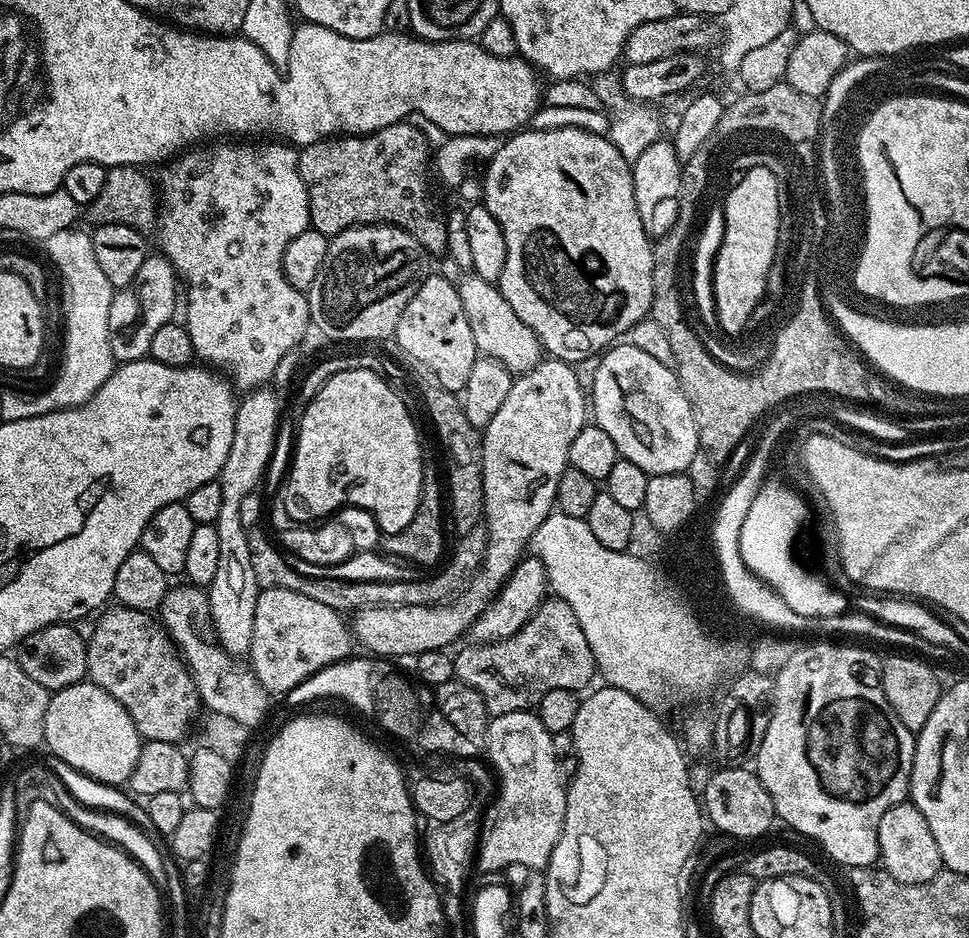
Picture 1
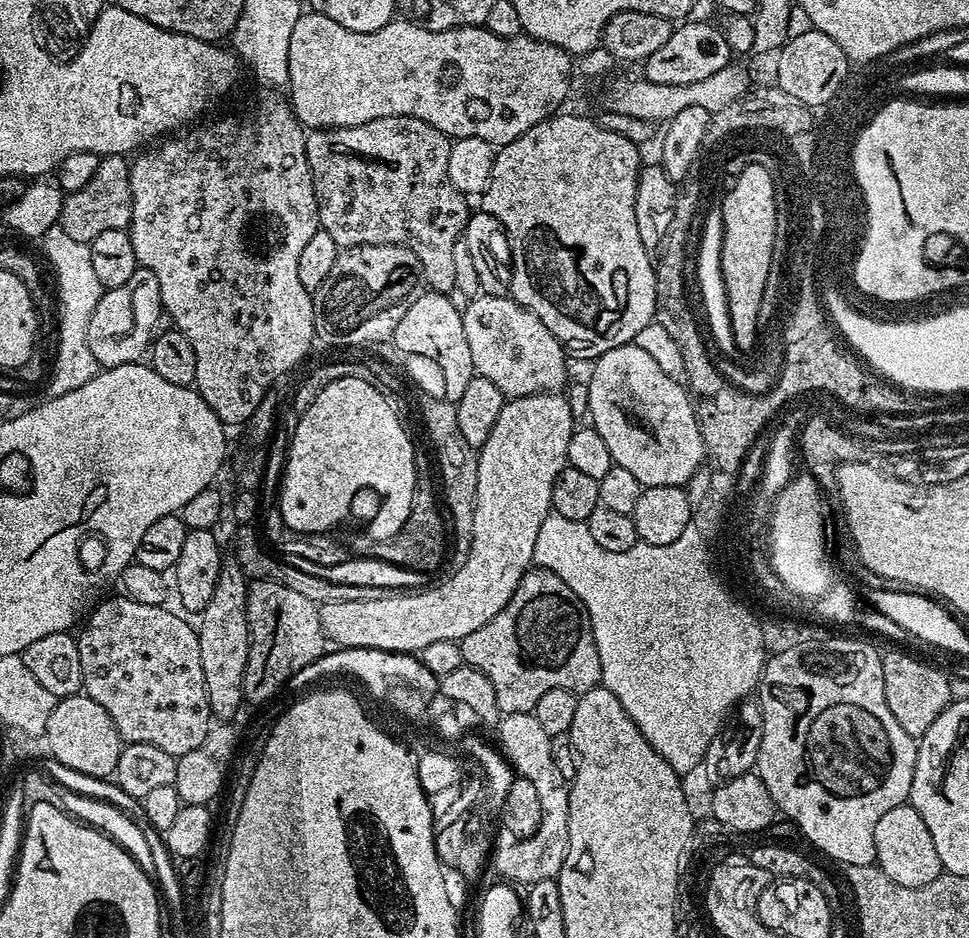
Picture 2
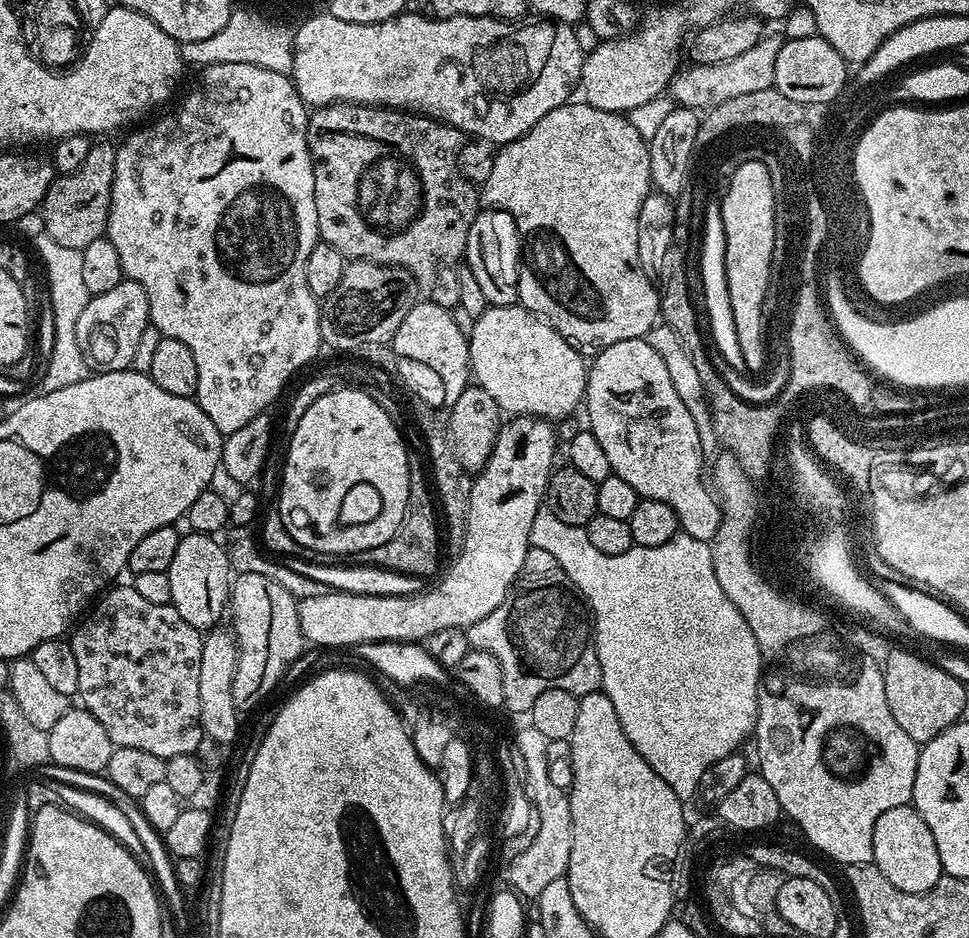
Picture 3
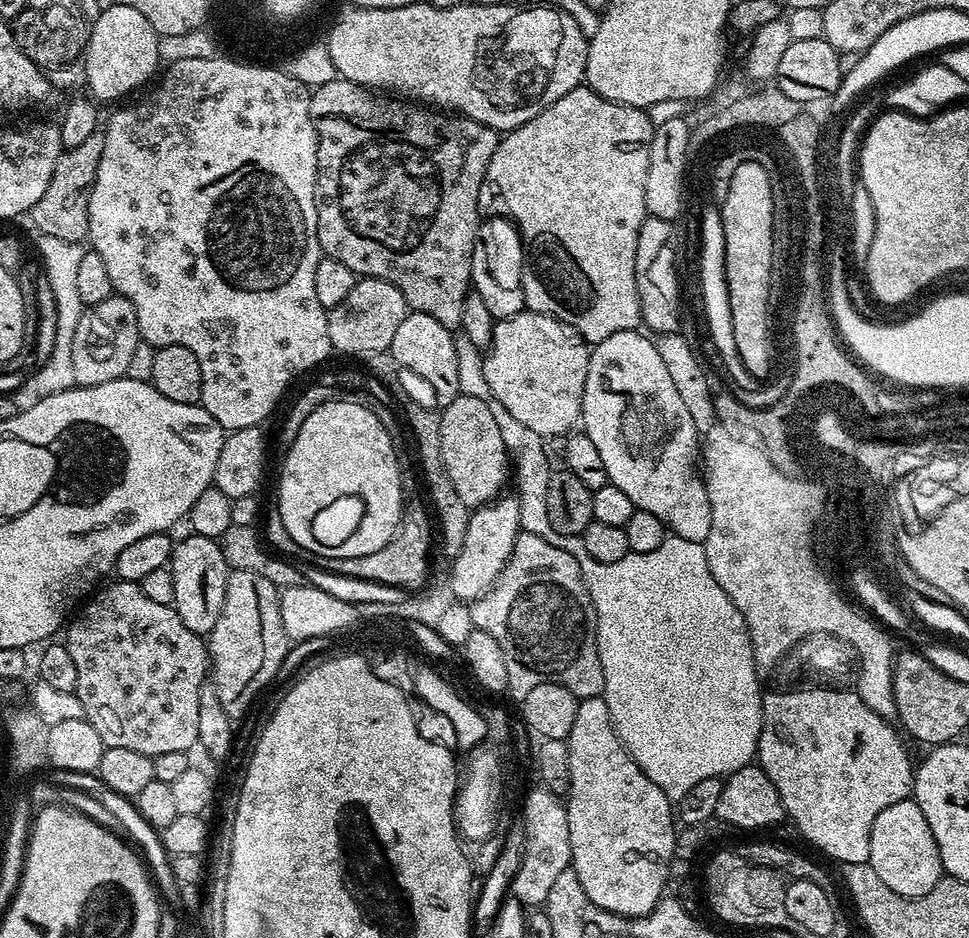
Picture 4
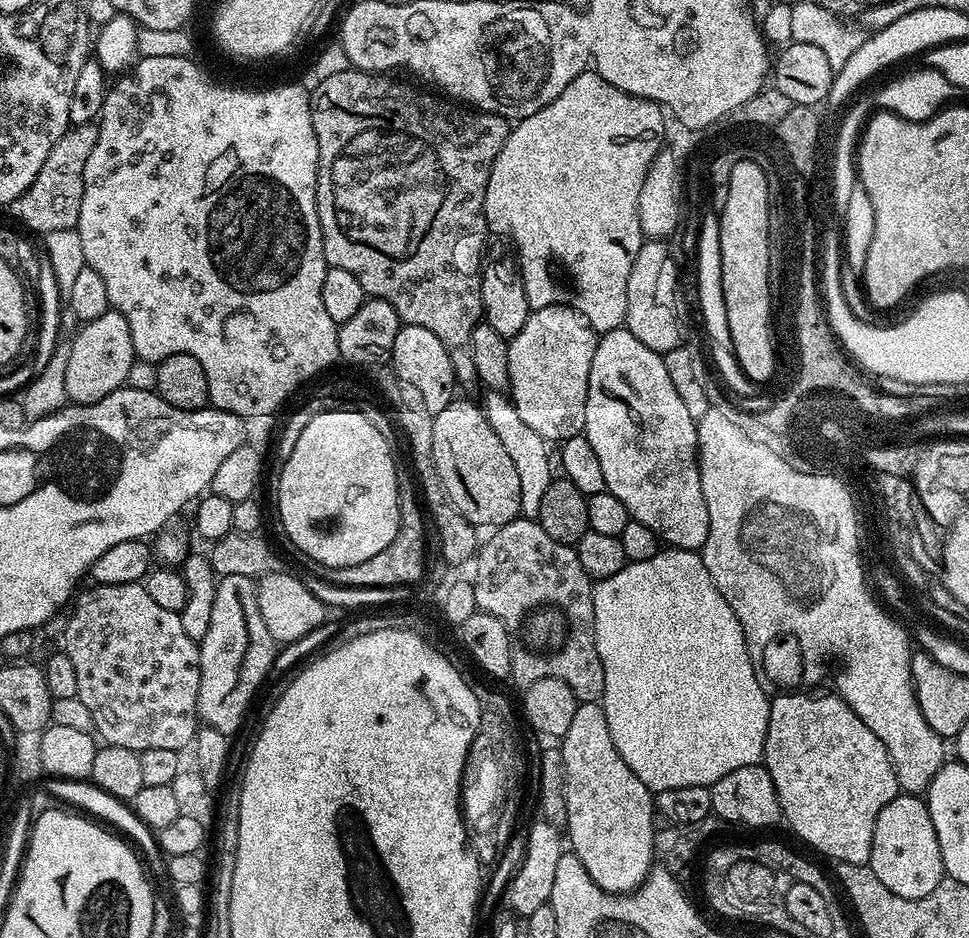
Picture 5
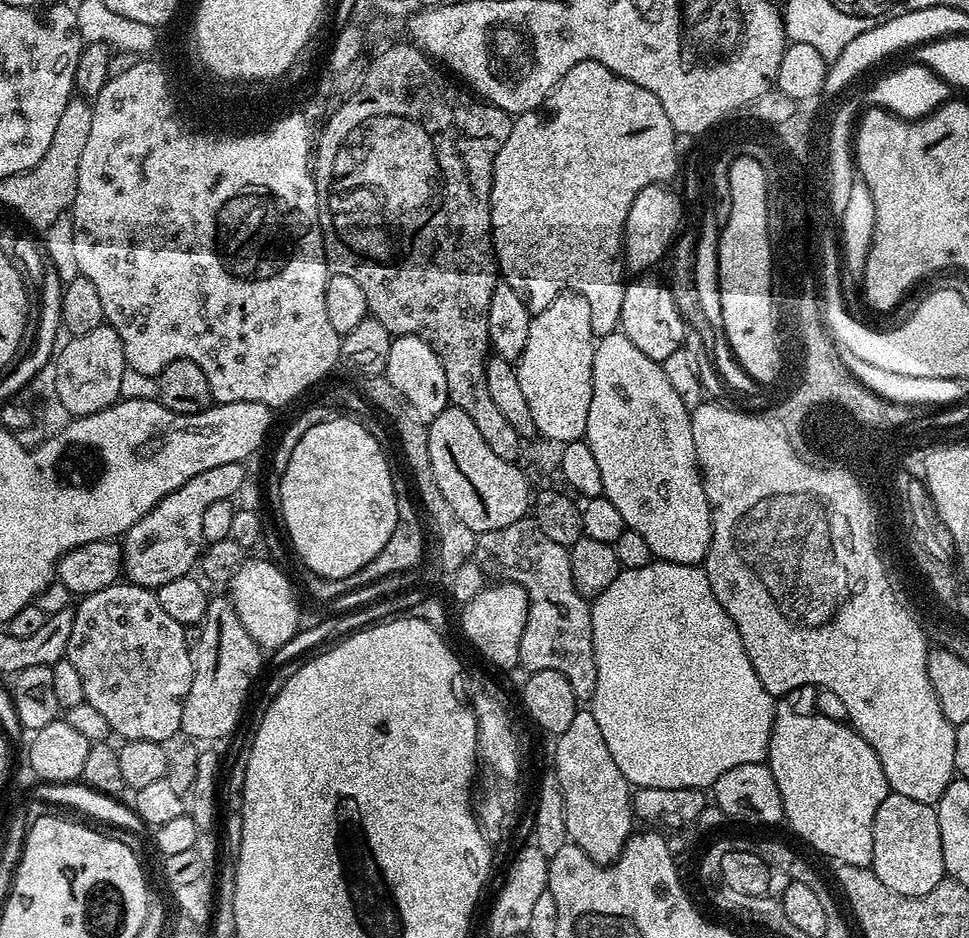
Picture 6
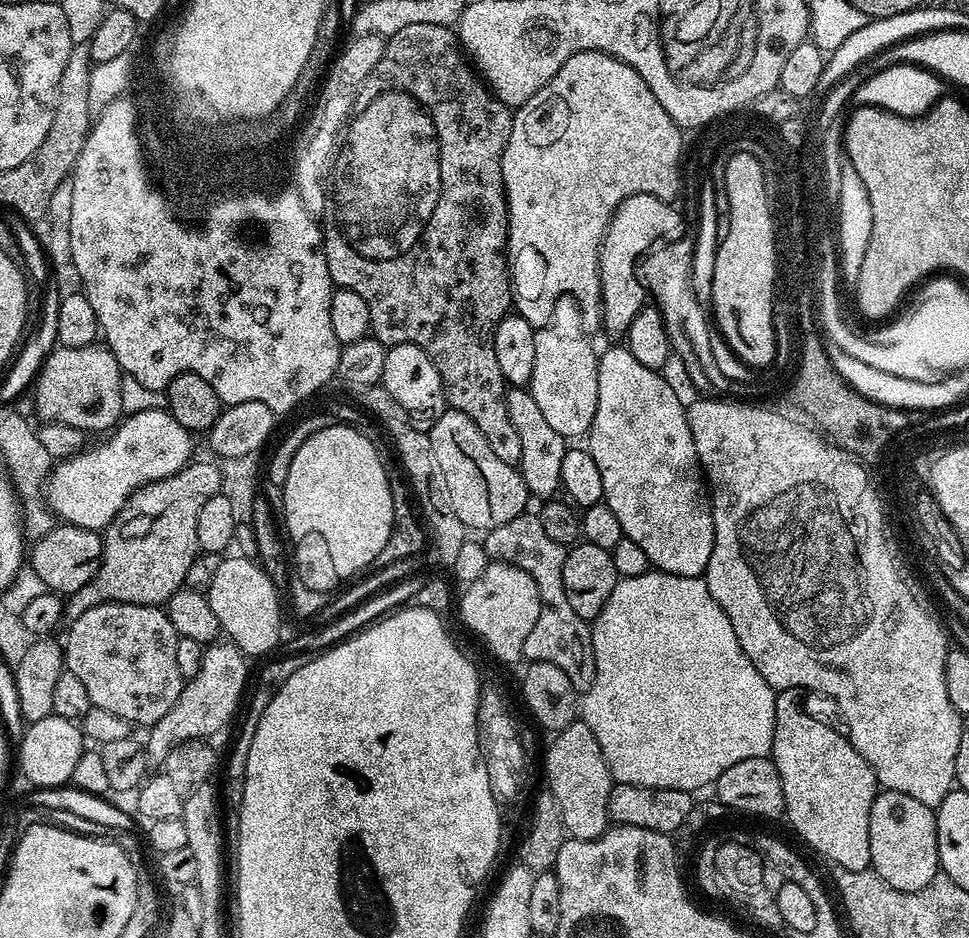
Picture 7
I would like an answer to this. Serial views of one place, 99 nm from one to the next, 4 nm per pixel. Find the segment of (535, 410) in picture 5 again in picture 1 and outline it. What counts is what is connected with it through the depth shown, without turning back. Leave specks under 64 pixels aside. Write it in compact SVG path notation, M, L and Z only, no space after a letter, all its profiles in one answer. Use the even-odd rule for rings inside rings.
M464 274L458 280L462 310L466 310L466 318L470 322L470 330L474 330L474 342L477 353L502 362L513 374L529 372L542 359L540 340L514 310L510 310L510 302L502 298L496 284L486 282L474 274Z

